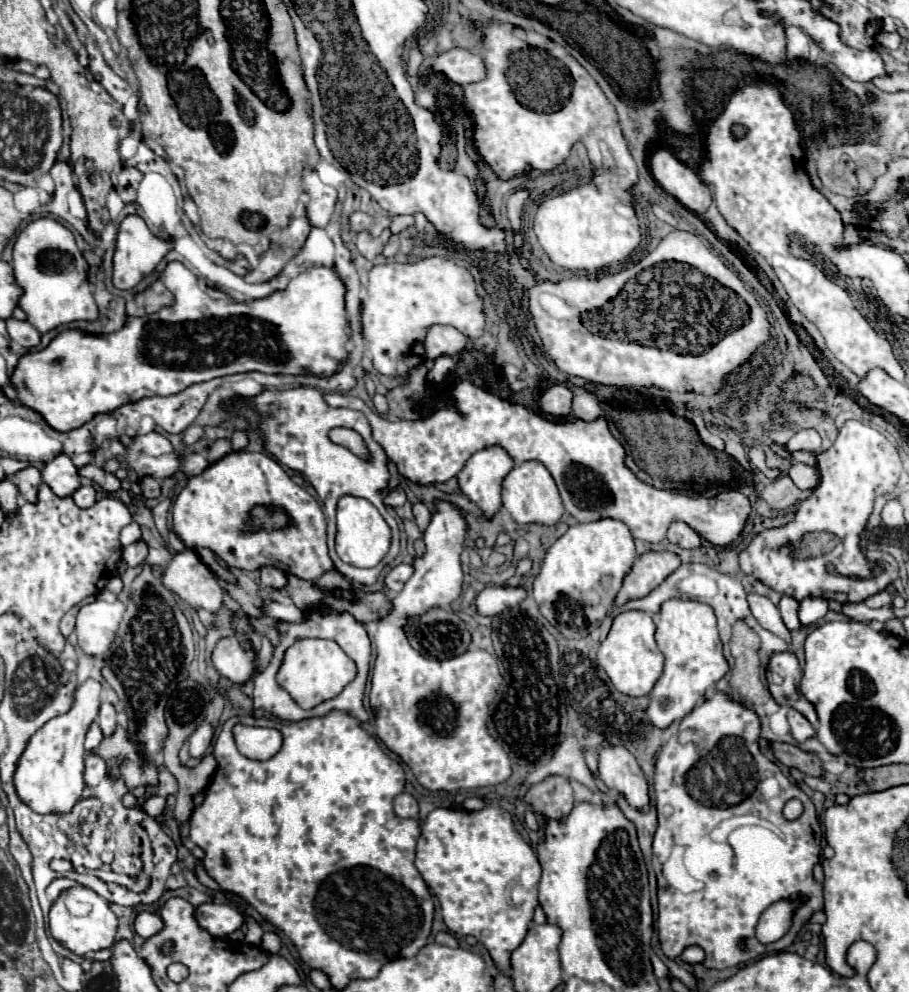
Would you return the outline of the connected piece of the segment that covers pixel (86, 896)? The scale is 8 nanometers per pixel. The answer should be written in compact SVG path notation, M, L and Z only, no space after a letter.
M72 887L68 891L62 891L60 897L54 901L48 913L48 923L50 923L50 935L68 951L74 955L86 957L90 953L96 953L100 949L112 947L116 941L116 929L118 929L118 919L110 909L110 903L96 895L88 887Z

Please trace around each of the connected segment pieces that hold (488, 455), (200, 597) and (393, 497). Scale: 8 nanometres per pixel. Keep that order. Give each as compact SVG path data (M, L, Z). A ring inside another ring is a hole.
M500 445L486 447L474 453L458 473L460 489L484 511L486 517L492 517L502 505L500 485L514 465L516 461Z
M194 551L178 553L160 577L162 585L178 595L192 609L216 613L222 609L222 589L214 573L200 561Z
M400 486L395 488L395 493L394 491L392 491L392 493L387 494L384 497L384 504L386 506L391 506L393 508L403 506L406 501L407 501L406 494Z

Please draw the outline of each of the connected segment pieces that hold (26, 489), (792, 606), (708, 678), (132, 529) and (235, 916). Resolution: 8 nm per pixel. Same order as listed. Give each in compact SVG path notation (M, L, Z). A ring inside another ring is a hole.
M26 467L26 469L18 471L18 473L14 473L14 475L12 475L12 481L16 483L20 495L22 495L26 501L30 501L30 503L36 501L38 485L42 483L42 479L40 479L40 469L36 469L36 467Z
M784 595L782 601L778 603L778 609L780 609L780 615L782 615L782 619L784 619L784 623L786 623L786 627L788 627L790 631L800 629L800 619L798 619L800 601L798 601L798 599Z
M670 599L662 605L656 621L656 643L666 657L664 673L656 681L650 693L650 705L646 709L650 721L664 729L672 721L686 717L698 705L706 693L726 675L728 663L722 655L722 643L716 629L716 615L710 605L690 599Z
M130 523L130 525L126 525L124 529L122 529L122 533L120 533L120 541L122 541L122 545L130 545L130 543L136 543L136 541L140 541L142 539L142 533L140 533L140 525L138 523Z
M206 903L196 907L196 913L198 913L198 923L214 937L230 935L244 923L244 917L232 905Z

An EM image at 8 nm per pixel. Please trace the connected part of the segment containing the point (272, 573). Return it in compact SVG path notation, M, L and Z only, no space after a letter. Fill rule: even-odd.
M264 567L260 569L260 583L268 591L280 591L286 583L286 575L276 567Z

